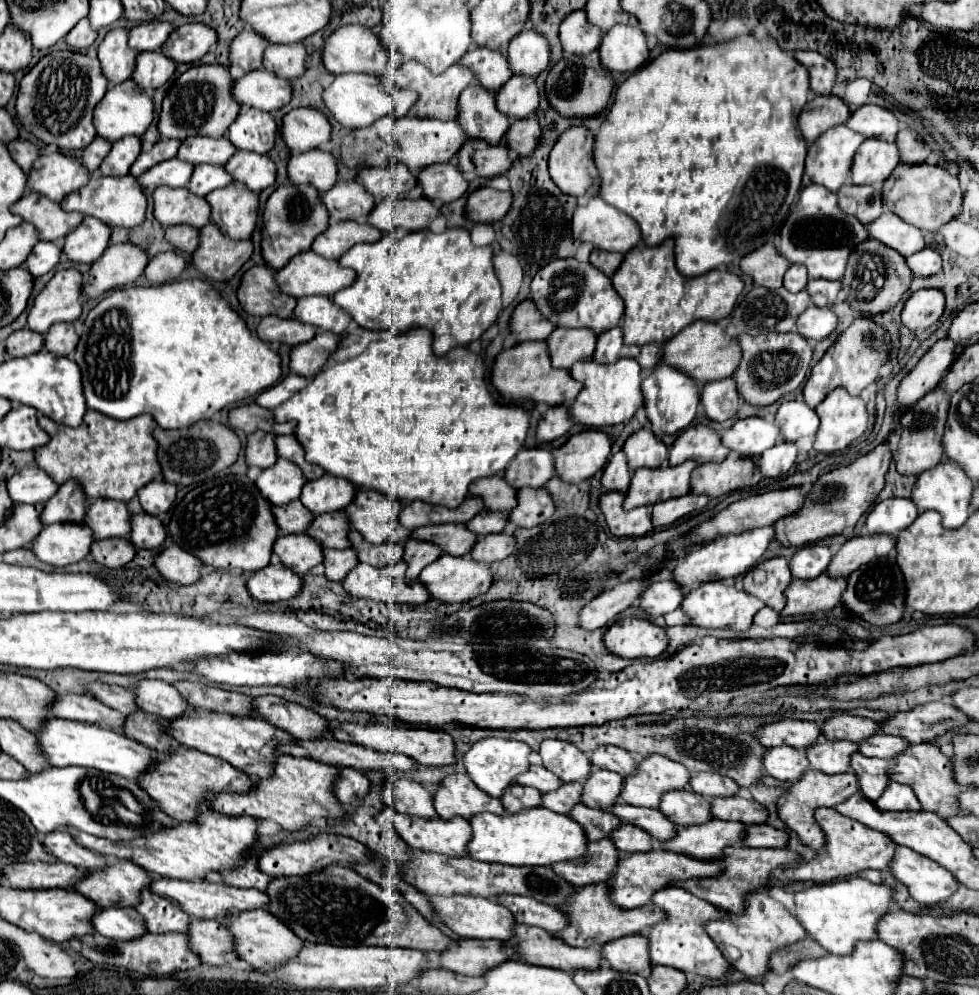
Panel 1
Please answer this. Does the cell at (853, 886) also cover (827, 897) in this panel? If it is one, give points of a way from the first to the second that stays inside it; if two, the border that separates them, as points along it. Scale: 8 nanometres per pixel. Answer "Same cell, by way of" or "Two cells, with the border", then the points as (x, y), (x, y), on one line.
Same cell, by way of (841, 894)

